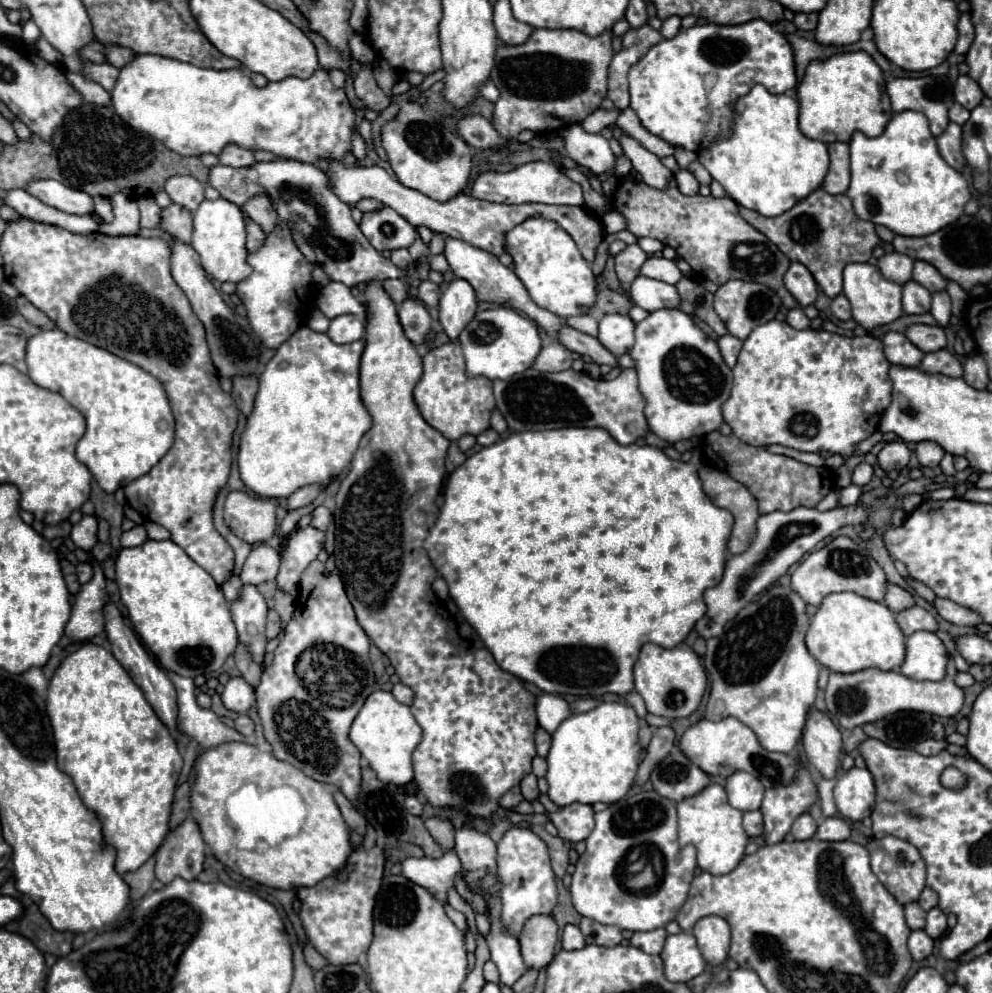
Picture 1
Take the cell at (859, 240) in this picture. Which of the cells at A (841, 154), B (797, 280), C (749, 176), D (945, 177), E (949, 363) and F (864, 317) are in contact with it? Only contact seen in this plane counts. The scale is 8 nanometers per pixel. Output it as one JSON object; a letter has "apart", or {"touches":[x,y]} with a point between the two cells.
{"A":{"touches":[830,193]},"B":{"touches":[809,271]},"C":{"touches":[783,212]},"D":{"touches":[856,213]},"E":"apart","F":{"touches":[844,267]}}

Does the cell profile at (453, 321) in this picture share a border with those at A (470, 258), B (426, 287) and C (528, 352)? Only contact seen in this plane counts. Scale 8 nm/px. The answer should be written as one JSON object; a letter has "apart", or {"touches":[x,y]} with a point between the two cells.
{"A":{"touches":[470,284]},"B":{"touches":[439,296]},"C":{"touches":[466,324]}}

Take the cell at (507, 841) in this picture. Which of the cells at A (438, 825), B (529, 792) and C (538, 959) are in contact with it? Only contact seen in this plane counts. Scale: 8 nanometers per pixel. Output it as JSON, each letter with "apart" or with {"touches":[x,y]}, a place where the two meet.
{"A":"apart","B":"apart","C":{"touches":[530,917]}}

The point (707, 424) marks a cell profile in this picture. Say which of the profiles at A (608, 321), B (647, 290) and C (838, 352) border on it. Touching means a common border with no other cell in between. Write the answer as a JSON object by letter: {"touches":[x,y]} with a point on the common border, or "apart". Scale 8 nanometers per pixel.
{"A":{"touches":[634,338]},"B":{"touches":[662,308]},"C":{"touches":[728,397]}}

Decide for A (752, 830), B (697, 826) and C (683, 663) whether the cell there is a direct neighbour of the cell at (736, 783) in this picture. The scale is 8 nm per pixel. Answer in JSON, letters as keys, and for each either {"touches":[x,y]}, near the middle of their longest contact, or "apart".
{"A":{"touches":[751,810]},"B":{"touches":[728,799]},"C":"apart"}

